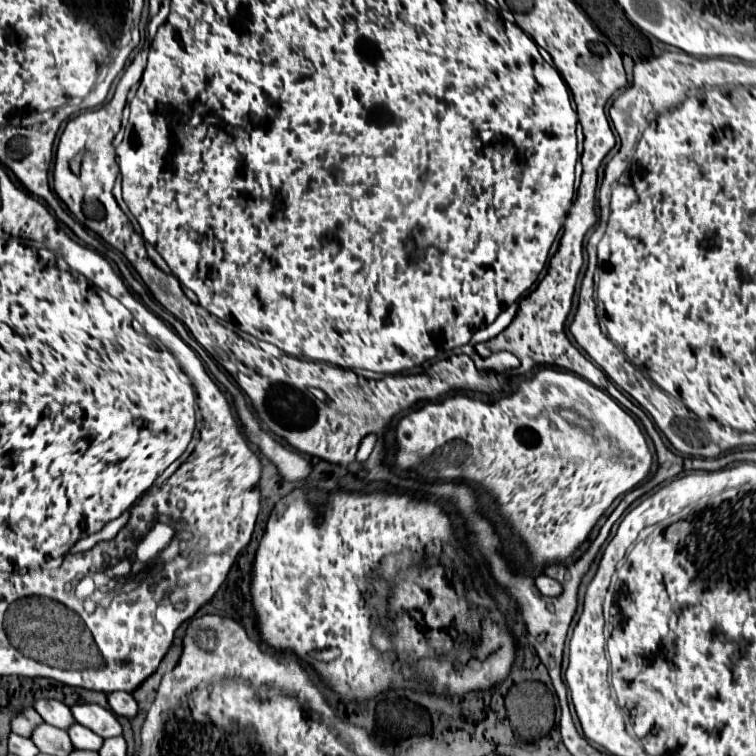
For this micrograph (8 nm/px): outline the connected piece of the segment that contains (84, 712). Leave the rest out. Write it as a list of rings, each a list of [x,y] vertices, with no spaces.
[[[95,703],[73,705],[71,713],[77,723],[85,725],[87,729],[91,729],[93,733],[97,733],[103,739],[121,735],[121,725],[119,725],[117,717],[111,711],[103,709],[101,705],[95,705]]]

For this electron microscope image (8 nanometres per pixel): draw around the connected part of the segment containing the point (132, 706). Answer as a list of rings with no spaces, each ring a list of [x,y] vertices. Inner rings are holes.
[[[123,691],[109,693],[109,695],[107,695],[107,701],[109,701],[111,709],[113,709],[117,715],[123,715],[123,717],[129,717],[129,719],[137,715],[137,703],[135,703],[135,699],[131,697],[131,693],[123,693]]]

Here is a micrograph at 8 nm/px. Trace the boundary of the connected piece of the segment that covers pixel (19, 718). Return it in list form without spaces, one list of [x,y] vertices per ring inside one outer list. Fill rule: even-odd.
[[[25,707],[23,711],[19,711],[13,719],[11,719],[11,731],[21,735],[21,737],[29,737],[33,727],[39,725],[43,719],[39,717],[39,713],[33,707]]]

